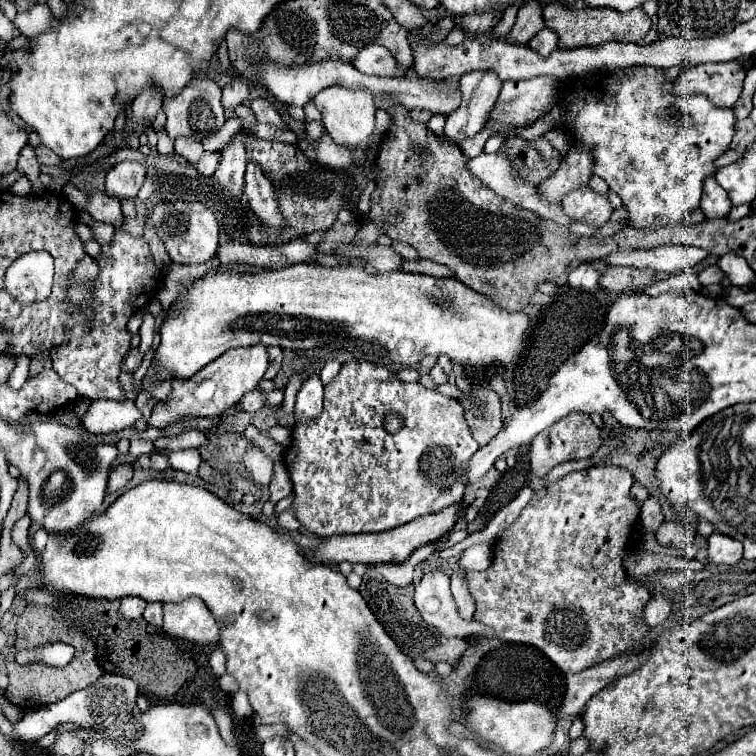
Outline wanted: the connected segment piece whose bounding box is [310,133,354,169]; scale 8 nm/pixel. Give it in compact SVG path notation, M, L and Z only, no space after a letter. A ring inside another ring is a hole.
M324 133L324 137L318 141L318 143L310 143L318 155L318 163L322 165L328 165L328 167L334 167L334 169L350 169L354 165L352 161L352 155L350 155L350 149L346 147L340 147L336 145L328 133Z

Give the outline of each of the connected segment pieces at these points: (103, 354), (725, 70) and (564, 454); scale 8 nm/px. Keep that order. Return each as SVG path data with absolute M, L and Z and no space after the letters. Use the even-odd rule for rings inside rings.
M116 229L112 241L108 245L102 245L96 263L100 273L94 281L70 283L66 287L68 305L86 315L92 327L82 335L80 343L64 343L56 347L56 353L52 353L52 369L60 375L60 379L74 385L80 397L88 397L92 401L124 401L126 393L120 387L118 375L120 363L128 353L132 341L126 323L134 315L134 311L156 299L156 293L162 287L162 271L154 261L148 243L142 237L126 233L124 229Z
M734 61L702 63L690 67L678 77L678 81L674 83L674 93L676 97L704 93L712 101L712 105L730 109L742 93L744 77L746 71Z
M570 413L568 417L556 421L552 427L548 427L546 431L542 431L540 435L536 435L530 443L530 451L528 451L528 459L530 459L530 469L538 475L544 477L552 467L556 467L558 463L564 461L578 461L578 459L586 459L592 457L598 447L602 445L600 439L600 431L598 427L592 423L590 415L586 413Z

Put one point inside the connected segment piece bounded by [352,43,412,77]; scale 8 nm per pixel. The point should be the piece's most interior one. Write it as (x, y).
(373, 60)

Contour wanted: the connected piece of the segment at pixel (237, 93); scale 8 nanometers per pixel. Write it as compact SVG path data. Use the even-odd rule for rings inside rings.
M234 77L232 83L228 83L222 89L222 105L224 109L234 109L238 107L250 93L250 85L248 81L244 81L244 77Z

